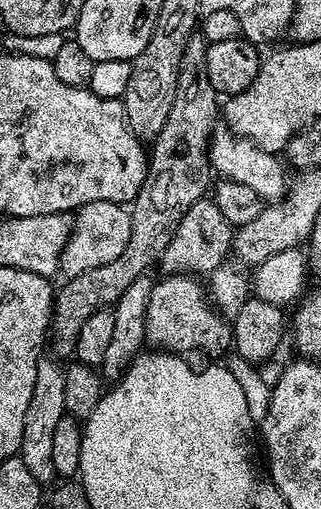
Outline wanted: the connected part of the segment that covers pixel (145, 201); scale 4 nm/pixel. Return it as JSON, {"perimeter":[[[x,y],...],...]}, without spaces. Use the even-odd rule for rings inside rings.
{"perimeter":[[[195,32],[184,48],[172,108],[164,121],[164,128],[149,147],[146,179],[132,203],[130,239],[124,252],[108,264],[92,268],[92,272],[80,272],[80,276],[66,278],[63,286],[57,287],[49,329],[55,359],[69,359],[73,355],[76,336],[80,336],[80,327],[88,321],[88,316],[97,310],[113,307],[120,296],[124,296],[128,284],[147,273],[151,269],[149,266],[161,259],[164,248],[168,248],[168,240],[172,240],[180,220],[184,220],[184,212],[188,212],[196,200],[207,197],[211,189],[212,167],[208,147],[216,129],[214,121],[220,118],[220,96],[212,88],[212,80],[208,80],[207,45],[201,33]]]}

